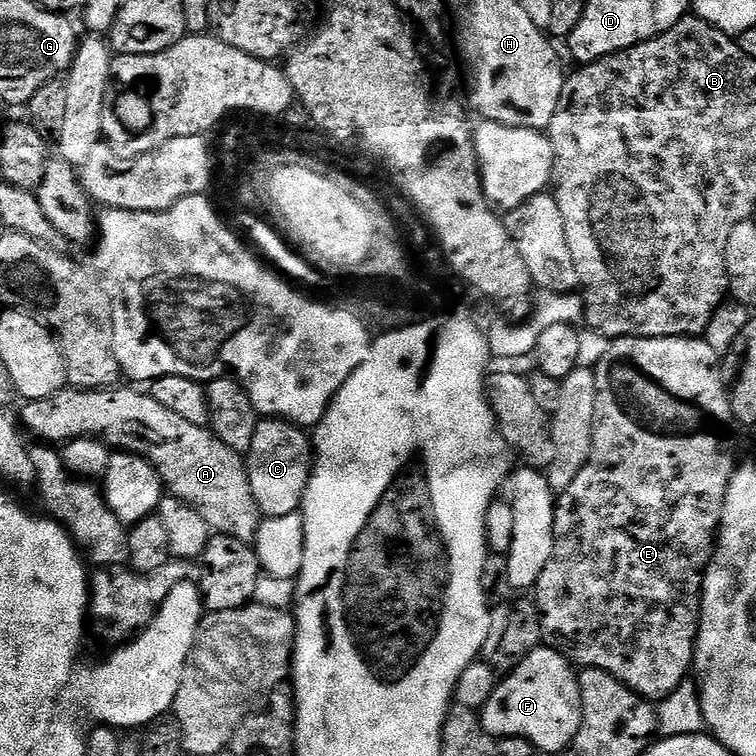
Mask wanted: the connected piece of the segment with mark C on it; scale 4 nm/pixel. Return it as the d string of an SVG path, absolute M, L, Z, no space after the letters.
M264 418L257 423L246 463L250 486L265 517L301 511L308 479L314 471L314 444L304 432L301 425L281 418Z

